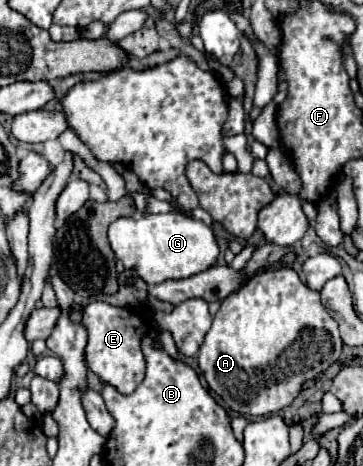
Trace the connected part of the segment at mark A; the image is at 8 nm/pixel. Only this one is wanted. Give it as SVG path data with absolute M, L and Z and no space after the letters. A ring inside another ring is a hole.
M275 268L275 270L263 270L263 272L257 274L245 288L241 288L239 292L233 292L227 300L221 302L221 308L219 308L219 312L217 312L215 318L213 318L213 326L211 326L211 330L207 332L205 342L203 342L201 350L199 350L199 368L201 368L201 372L203 372L203 376L205 376L207 384L209 384L209 388L211 388L213 392L217 392L219 396L223 396L225 404L227 404L233 412L239 412L239 414L243 414L243 416L265 416L265 414L273 414L273 412L289 406L289 404L297 398L299 386L301 386L307 378L313 378L315 374L327 370L331 364L335 364L335 362L339 360L339 356L341 356L339 328L337 328L337 322L335 322L335 320L327 314L327 310L323 308L319 292L315 292L315 290L311 290L307 284L303 284L303 282L299 280L299 276L297 276L295 270L291 270L291 268ZM297 336L299 336L299 348L287 348L287 346L291 346L291 344L297 340Z

